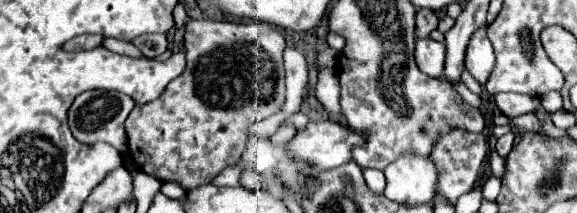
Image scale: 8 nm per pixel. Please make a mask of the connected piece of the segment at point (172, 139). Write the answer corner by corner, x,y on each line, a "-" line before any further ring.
212,19
186,21
186,69
166,87
164,95
152,103
136,105
126,119
128,151
136,167
160,181
178,181
186,191
210,183
220,171
236,165
246,149
248,127
276,115
284,105
282,53
286,41
272,25
230,23

